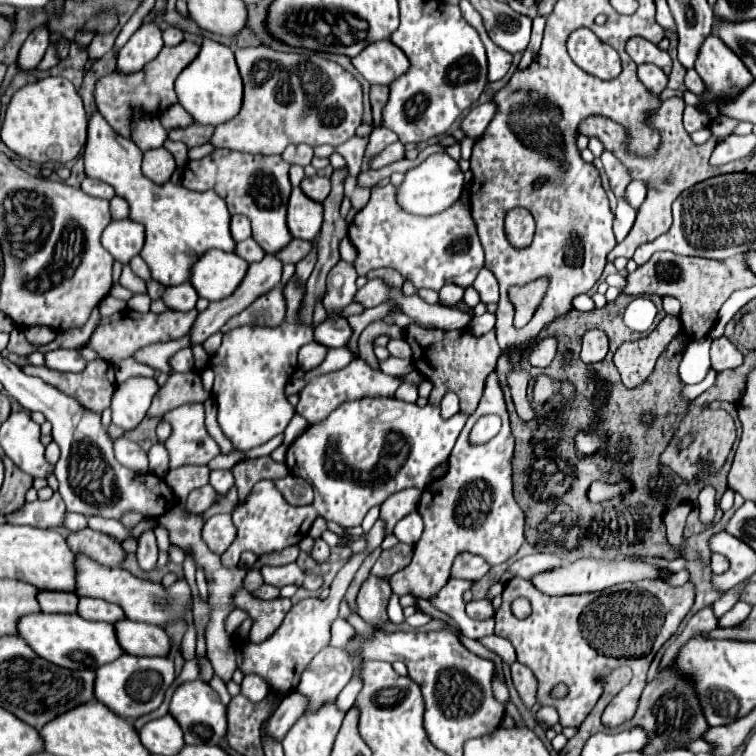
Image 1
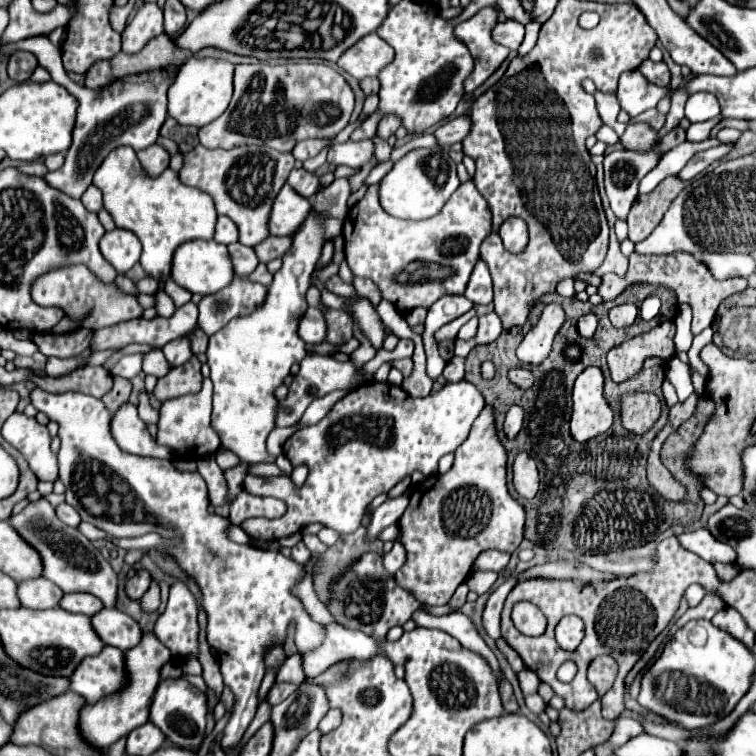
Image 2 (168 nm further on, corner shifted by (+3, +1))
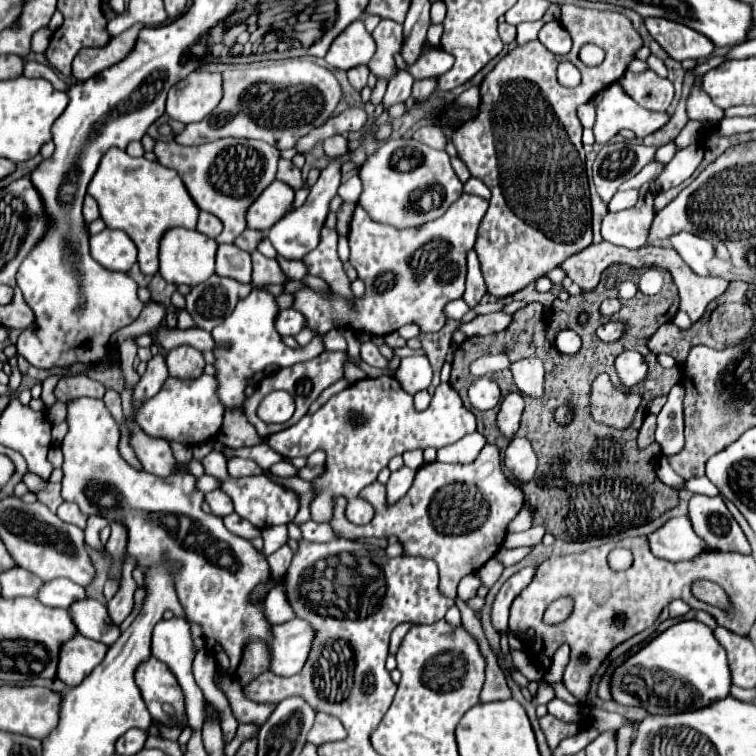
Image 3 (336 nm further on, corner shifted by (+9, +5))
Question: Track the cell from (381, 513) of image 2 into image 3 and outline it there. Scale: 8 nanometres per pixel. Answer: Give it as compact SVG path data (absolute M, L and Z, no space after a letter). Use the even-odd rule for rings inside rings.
M406 465L400 471L392 473L390 481L386 485L386 503L394 505L396 501L400 501L400 497L408 493L408 489L412 485L412 479L414 479L414 471L408 469Z

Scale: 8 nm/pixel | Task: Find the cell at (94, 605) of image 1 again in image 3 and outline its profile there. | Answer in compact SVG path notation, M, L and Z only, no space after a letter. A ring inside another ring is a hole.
M54 579L50 583L44 583L38 591L38 601L46 607L64 607L68 609L76 601L84 601L86 591L84 587L68 581L68 579Z

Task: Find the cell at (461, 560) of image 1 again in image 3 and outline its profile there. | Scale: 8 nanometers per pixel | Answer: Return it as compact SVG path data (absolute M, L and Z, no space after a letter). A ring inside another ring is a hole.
M502 547L496 555L494 555L494 559L496 561L500 561L504 567L510 567L510 565L514 565L514 563L518 563L524 555L528 555L530 553L530 549L512 549L512 551L508 551L506 547Z

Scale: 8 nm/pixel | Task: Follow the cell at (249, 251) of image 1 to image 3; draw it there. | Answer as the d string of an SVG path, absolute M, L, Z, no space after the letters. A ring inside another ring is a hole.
M218 245L216 253L216 273L220 277L230 277L240 283L250 283L252 263L250 253L238 249L236 245Z

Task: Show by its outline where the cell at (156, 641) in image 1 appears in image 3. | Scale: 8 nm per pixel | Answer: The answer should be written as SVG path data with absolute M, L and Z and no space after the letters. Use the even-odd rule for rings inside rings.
M94 599L74 603L70 607L70 615L78 633L88 639L112 645L120 637L120 627L112 623L106 605Z

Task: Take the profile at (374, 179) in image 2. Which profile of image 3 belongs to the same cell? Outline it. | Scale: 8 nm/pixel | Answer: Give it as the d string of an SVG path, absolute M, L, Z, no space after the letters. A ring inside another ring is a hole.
M357 175L351 177L345 183L341 183L337 194L346 202L357 203L362 192L362 182Z

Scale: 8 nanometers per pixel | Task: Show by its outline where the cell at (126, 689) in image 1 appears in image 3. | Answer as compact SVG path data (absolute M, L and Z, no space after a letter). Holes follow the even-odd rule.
M76 635L74 639L62 645L56 677L64 681L68 687L76 687L80 681L84 681L90 675L90 671L98 663L102 663L106 651L108 645L100 641L92 641L84 635Z

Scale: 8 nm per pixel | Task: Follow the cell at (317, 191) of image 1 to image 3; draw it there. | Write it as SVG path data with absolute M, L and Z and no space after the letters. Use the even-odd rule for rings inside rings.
M280 159L278 163L278 175L276 175L278 181L290 185L294 191L304 187L304 179L302 179L302 173L298 167L292 165L292 161L286 161L286 159Z

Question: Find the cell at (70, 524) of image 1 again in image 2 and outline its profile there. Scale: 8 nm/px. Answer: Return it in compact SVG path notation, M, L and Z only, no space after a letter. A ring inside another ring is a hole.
M80 523L80 527L78 527L90 541L96 541L96 539L104 539L106 537L106 533L104 531L100 531L100 529L96 529L94 525L90 525L90 523Z

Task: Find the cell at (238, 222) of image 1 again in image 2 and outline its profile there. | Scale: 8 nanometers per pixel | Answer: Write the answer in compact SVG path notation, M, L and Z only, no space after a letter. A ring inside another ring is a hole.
M218 217L214 239L216 239L216 243L222 243L222 245L234 243L238 239L238 229L234 227L234 221L226 219L226 217Z

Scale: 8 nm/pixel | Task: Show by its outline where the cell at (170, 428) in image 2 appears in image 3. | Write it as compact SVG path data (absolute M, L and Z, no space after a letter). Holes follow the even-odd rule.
M204 373L198 379L188 381L168 377L160 393L148 399L148 403L138 409L136 423L154 437L164 437L168 441L178 441L194 447L206 443L208 439L214 439L220 433L222 415L224 407L216 399L216 379Z

